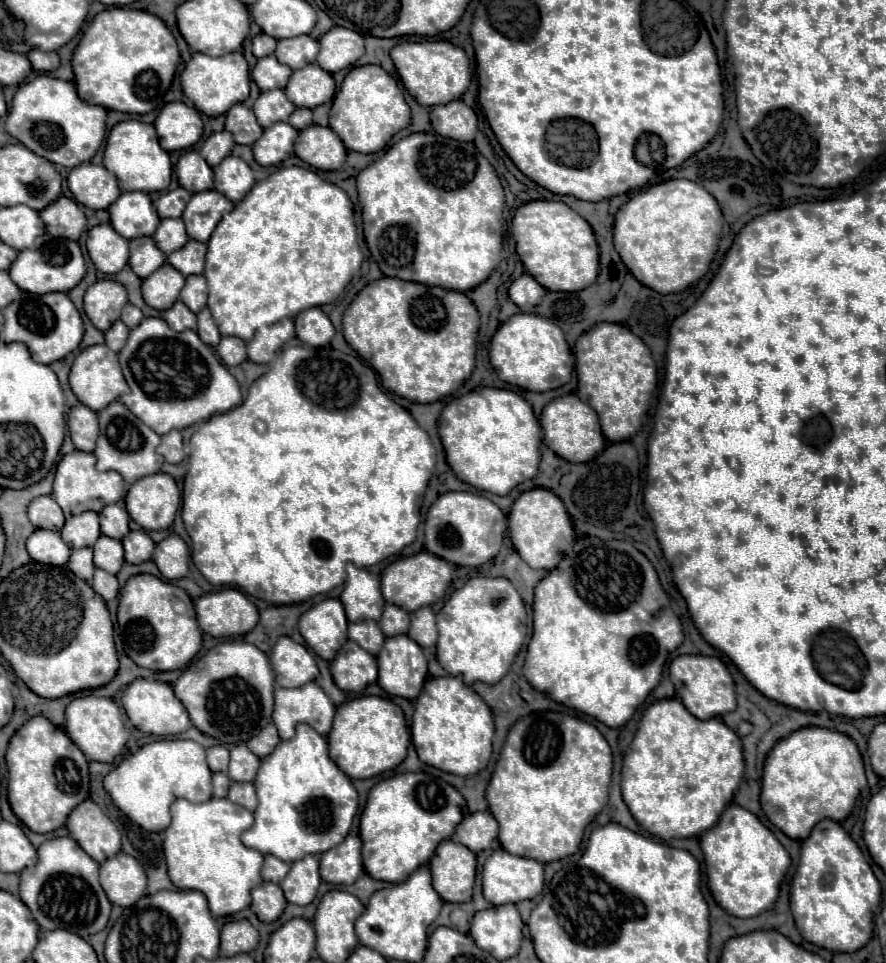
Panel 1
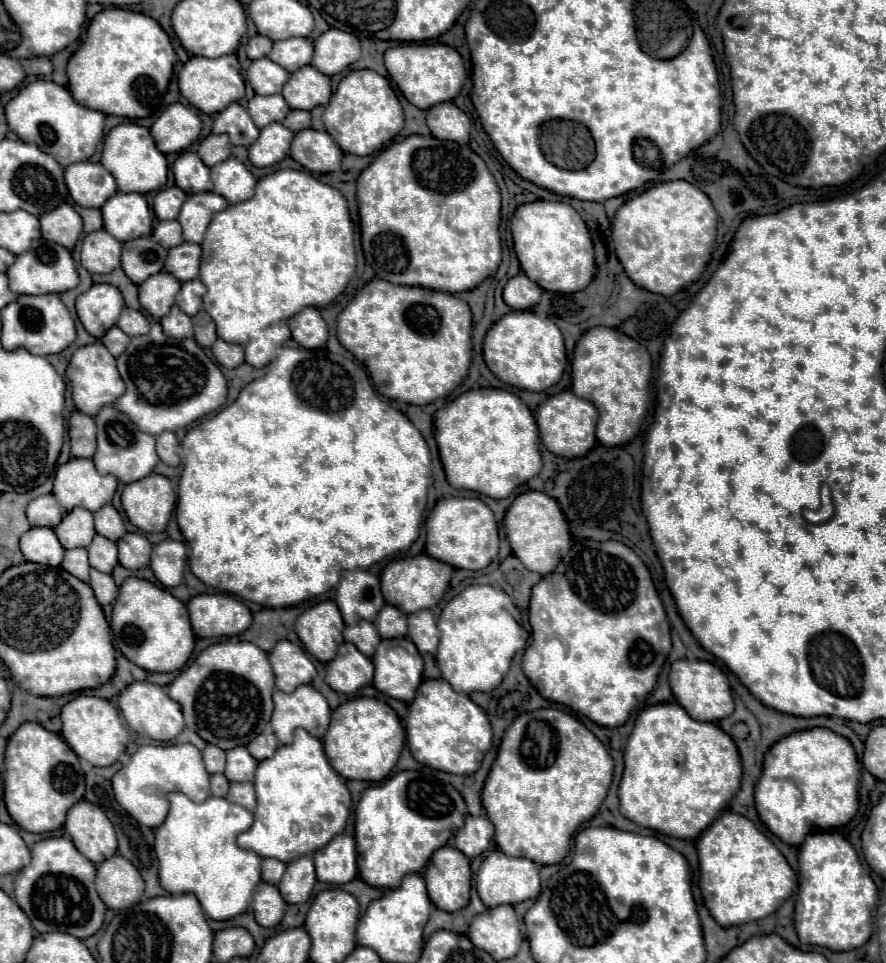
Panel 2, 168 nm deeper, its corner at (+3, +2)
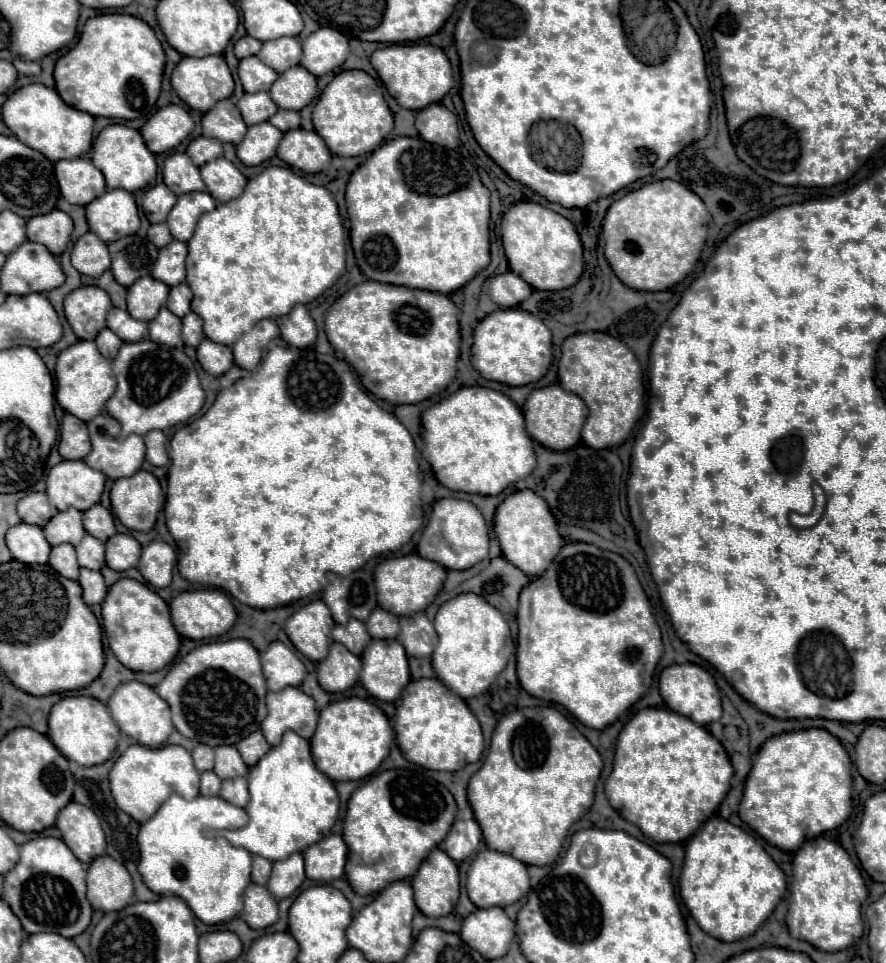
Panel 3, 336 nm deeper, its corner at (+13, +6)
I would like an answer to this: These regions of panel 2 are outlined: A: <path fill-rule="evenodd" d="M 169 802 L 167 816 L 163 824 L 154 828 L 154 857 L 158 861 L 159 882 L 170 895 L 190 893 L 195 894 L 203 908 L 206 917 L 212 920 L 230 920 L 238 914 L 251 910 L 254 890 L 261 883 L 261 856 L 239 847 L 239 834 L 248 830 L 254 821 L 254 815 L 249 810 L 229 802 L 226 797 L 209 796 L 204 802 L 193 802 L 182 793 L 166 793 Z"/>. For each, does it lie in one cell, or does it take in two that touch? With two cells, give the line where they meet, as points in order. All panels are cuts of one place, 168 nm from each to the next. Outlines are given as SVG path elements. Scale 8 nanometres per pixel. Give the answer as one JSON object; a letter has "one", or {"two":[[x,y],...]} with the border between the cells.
{"A":"one"}

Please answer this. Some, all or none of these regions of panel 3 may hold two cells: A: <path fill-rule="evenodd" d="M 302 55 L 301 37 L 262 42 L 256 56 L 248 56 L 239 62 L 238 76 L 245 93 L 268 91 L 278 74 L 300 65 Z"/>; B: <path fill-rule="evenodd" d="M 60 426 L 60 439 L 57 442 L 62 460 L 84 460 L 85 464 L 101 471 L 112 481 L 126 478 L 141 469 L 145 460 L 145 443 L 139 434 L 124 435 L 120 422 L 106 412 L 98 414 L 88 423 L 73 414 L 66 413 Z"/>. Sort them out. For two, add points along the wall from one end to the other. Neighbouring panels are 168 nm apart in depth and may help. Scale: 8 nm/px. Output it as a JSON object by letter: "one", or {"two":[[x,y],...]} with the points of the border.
{"A":{"two":[[256,57],[267,65],[278,73]]},"B":{"two":[[87,423],[86,428],[91,448],[84,459]]}}

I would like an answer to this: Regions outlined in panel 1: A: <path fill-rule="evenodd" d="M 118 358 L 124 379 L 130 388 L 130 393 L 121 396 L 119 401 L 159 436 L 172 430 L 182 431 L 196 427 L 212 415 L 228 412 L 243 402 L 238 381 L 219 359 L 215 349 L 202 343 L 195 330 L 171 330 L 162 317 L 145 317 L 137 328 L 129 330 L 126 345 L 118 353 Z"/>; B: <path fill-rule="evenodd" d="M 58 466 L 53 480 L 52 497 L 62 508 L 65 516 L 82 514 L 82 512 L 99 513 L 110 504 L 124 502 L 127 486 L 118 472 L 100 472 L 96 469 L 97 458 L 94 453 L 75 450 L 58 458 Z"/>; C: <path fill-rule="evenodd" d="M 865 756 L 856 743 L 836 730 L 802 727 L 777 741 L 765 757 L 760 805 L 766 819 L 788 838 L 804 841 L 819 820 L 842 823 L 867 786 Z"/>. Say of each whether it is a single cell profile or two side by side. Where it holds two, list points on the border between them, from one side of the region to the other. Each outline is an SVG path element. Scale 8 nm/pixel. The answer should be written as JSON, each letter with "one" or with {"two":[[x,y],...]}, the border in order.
{"A":"one","B":"one","C":"one"}

